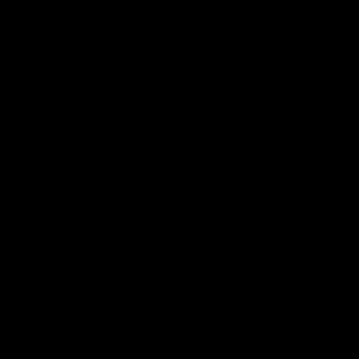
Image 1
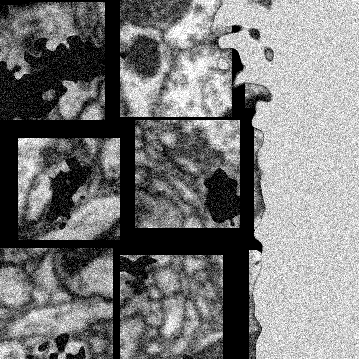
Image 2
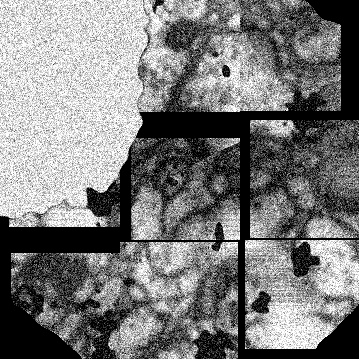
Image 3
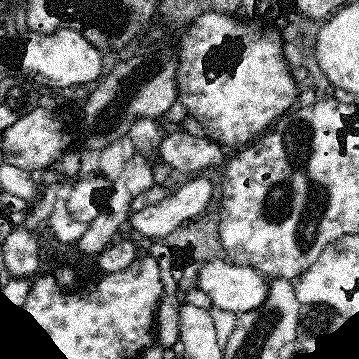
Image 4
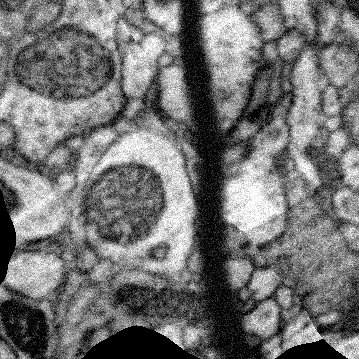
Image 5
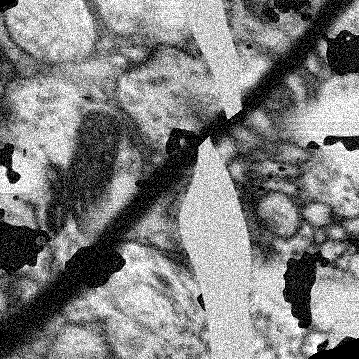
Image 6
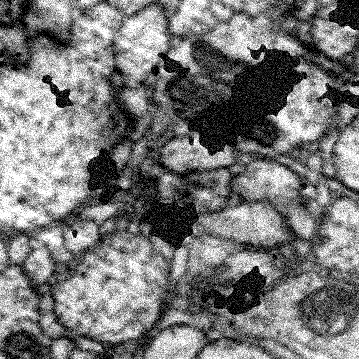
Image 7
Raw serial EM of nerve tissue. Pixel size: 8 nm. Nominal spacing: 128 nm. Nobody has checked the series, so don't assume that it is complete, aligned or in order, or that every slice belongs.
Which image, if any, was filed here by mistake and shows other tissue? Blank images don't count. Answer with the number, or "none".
5

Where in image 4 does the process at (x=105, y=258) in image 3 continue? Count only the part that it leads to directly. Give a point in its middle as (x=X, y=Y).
(x=115, y=256)

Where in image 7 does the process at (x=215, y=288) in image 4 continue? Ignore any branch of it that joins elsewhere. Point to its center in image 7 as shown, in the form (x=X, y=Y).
(x=139, y=46)

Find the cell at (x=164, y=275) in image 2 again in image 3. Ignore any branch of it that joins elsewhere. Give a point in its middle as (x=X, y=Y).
(x=229, y=204)

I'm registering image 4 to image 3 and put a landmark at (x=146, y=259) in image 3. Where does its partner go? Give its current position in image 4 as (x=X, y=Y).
(x=83, y=225)

